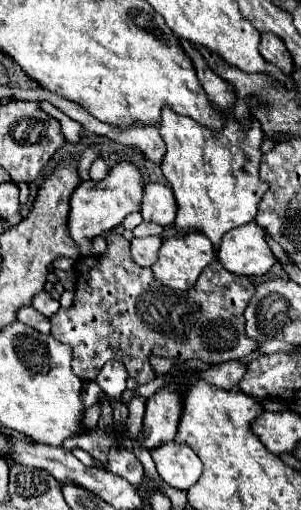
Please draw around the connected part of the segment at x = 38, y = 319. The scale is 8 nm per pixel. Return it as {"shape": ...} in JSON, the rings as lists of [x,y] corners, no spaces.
{"shape":[[[21,307],[19,313],[17,313],[17,319],[21,323],[25,323],[25,325],[37,329],[37,331],[41,331],[41,333],[49,333],[49,329],[51,329],[49,319],[45,315],[41,315],[39,311],[35,311],[33,307]]]}

